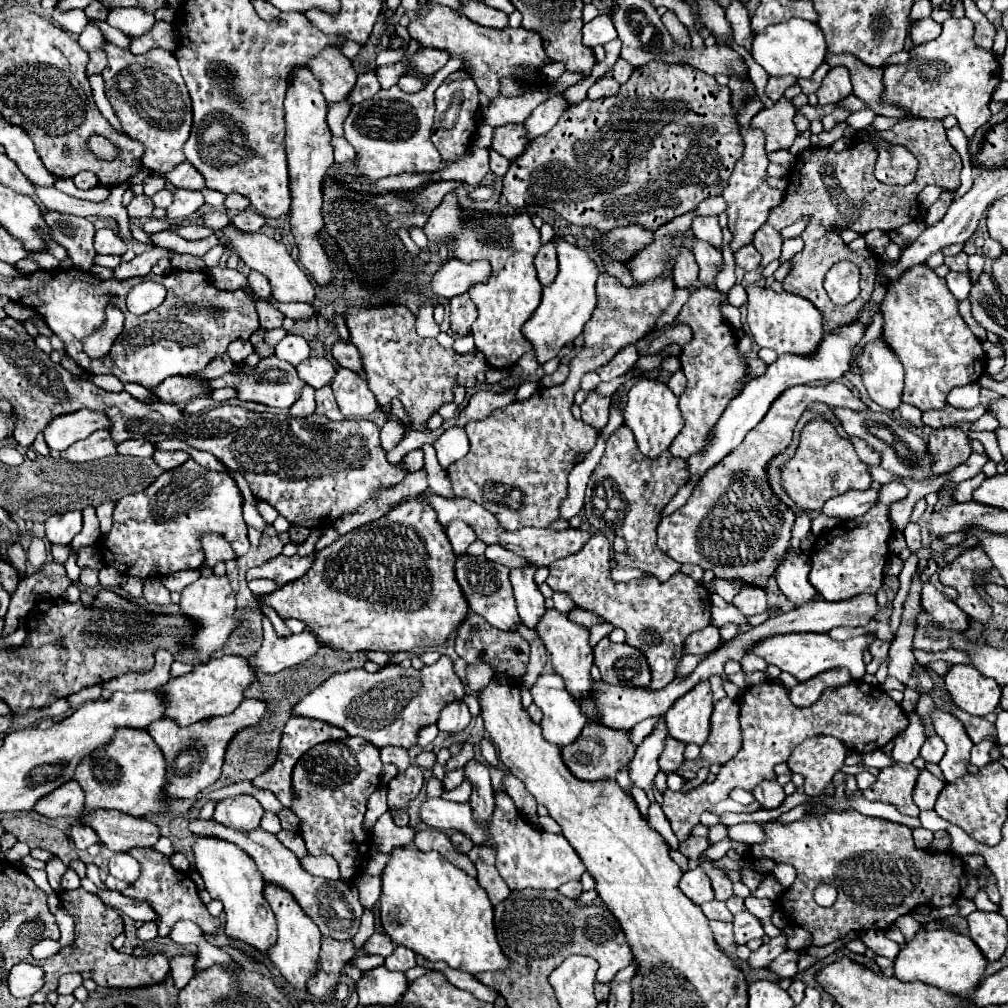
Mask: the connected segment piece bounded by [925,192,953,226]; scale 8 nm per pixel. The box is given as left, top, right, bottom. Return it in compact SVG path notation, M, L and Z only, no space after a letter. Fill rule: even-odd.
M943 192L941 198L927 210L925 214L925 226L933 226L935 222L939 222L939 218L943 218L943 214L947 212L947 206L953 200L953 192Z

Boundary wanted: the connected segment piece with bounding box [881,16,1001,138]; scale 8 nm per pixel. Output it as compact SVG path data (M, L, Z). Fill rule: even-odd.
M949 18L941 26L941 36L911 50L907 64L885 68L881 102L897 106L917 118L945 118L951 114L971 138L991 116L989 102L1001 80L1001 68L993 52L973 44L973 22L969 18Z

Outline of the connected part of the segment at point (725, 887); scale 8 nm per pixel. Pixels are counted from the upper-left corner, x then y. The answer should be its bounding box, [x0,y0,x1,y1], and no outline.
[703,860,733,900]

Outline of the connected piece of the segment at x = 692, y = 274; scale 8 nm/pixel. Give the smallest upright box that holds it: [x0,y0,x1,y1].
[673,248,699,290]

